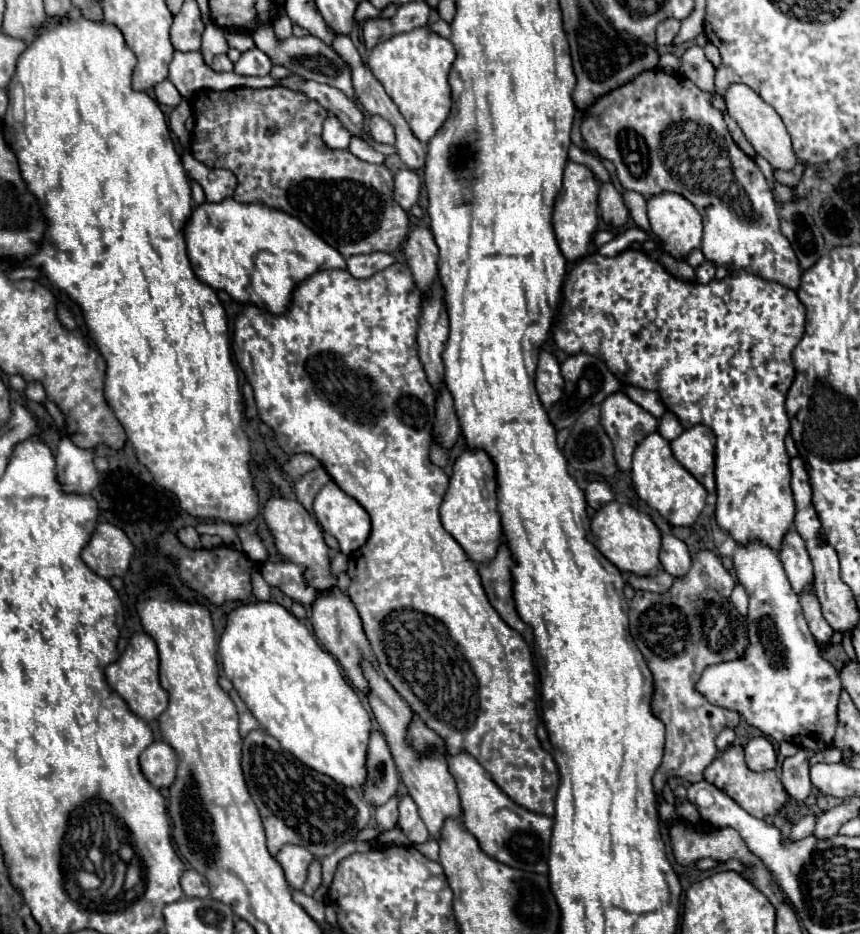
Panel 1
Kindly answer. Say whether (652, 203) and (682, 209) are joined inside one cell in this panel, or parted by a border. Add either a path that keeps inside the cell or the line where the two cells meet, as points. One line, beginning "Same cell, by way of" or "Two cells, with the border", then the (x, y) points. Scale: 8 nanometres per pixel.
Same cell, by way of (674, 202)

